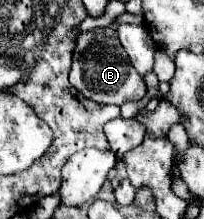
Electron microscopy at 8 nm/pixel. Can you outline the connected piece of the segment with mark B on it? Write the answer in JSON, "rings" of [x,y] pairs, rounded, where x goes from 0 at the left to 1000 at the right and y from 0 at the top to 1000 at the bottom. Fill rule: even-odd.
{"rings":[[[456,142],[397,151],[377,169],[377,215],[358,242],[358,306],[338,333],[338,379],[426,452],[446,452],[466,470],[554,470],[554,479],[593,479],[613,461],[681,461],[711,443],[711,416],[721,416],[711,370],[642,306],[603,215],[593,205],[525,215],[525,205],[466,196]],[[426,251],[446,251],[456,269],[426,279]]]}

